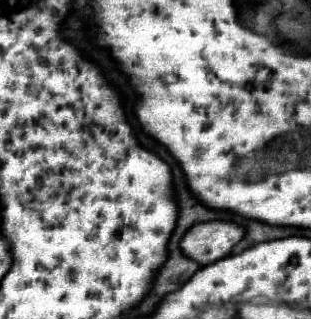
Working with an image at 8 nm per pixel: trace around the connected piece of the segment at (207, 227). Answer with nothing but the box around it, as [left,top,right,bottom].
[179,221,243,267]

